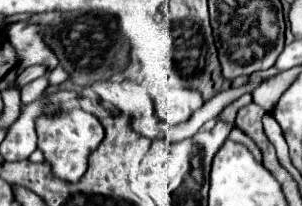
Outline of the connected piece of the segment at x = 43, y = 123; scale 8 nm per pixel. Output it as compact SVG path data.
M82 108L64 110L62 116L42 114L36 120L36 132L38 132L38 148L44 152L46 162L50 162L52 172L66 182L78 182L84 176L90 152L94 152L104 138L104 126L100 124L100 120L94 114L84 112Z

